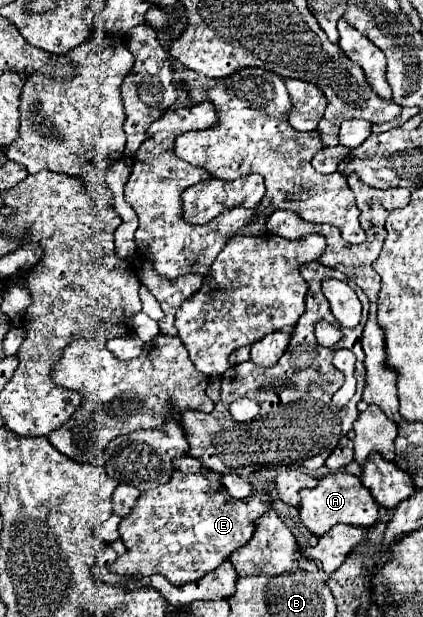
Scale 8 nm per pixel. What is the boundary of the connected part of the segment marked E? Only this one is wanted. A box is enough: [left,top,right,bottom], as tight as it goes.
[110,470,274,586]

